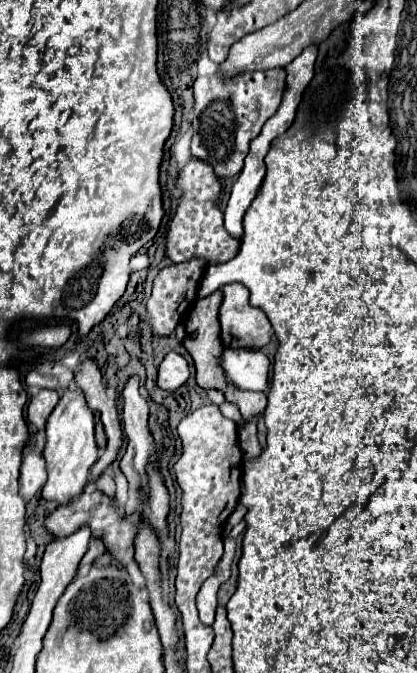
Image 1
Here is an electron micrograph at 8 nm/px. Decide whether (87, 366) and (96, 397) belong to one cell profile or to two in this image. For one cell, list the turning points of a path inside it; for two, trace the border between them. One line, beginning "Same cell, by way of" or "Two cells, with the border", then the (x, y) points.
Same cell, by way of (95, 382)

